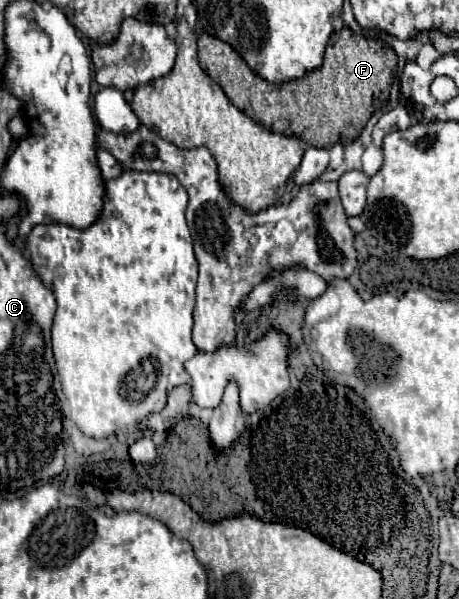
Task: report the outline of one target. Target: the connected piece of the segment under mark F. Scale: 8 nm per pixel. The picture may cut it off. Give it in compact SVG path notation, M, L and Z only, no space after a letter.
M342 27L330 37L320 67L302 79L280 85L258 77L226 41L208 33L198 37L198 59L202 69L224 89L228 99L256 123L270 131L302 137L310 145L324 149L334 143L350 143L360 135L374 113L374 97L380 89L389 94L398 63L392 47L388 47L386 61L386 45L382 39L368 39L348 27Z

